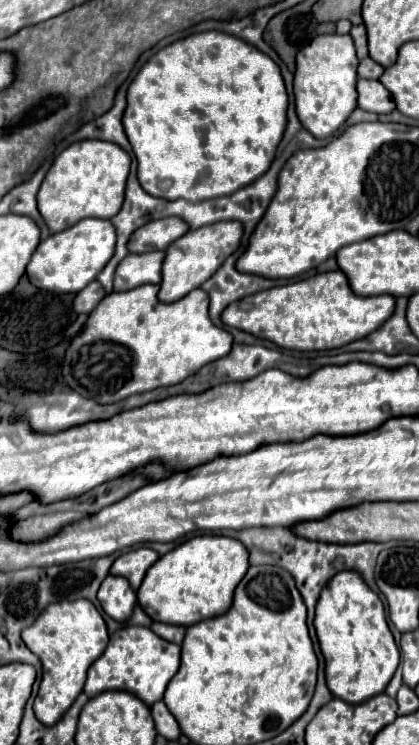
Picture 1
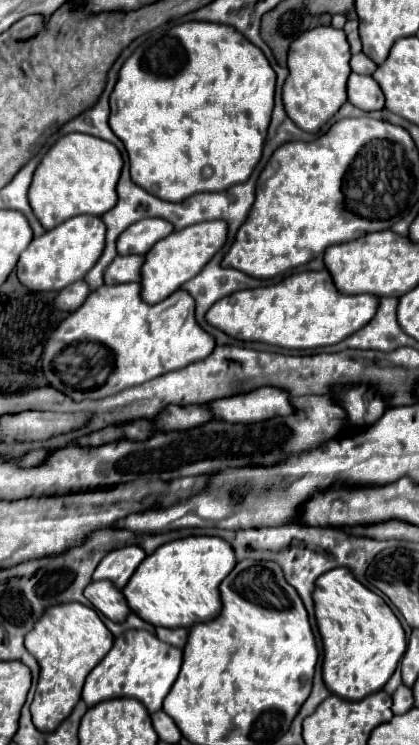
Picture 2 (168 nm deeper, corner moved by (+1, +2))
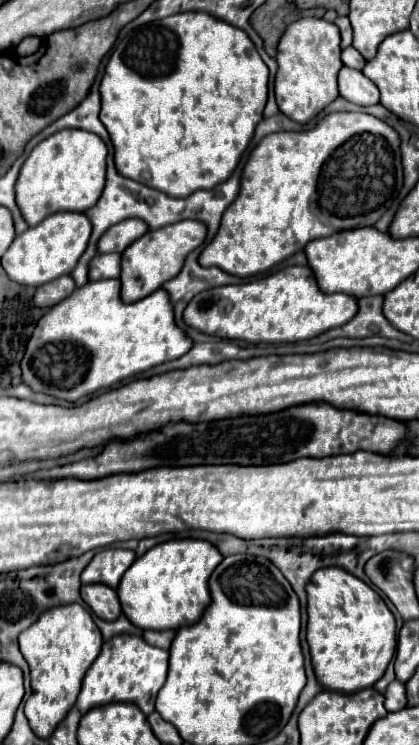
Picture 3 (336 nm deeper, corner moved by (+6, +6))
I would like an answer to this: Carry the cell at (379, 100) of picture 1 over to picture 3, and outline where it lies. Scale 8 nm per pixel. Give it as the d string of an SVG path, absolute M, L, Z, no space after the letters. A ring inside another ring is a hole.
M344 66L338 74L338 90L342 98L360 106L378 104L380 100L380 94L374 82L370 82L370 78L366 78L360 70L354 70L348 66Z

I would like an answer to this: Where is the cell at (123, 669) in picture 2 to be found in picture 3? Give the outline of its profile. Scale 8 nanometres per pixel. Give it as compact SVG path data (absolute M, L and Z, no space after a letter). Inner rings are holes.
M118 634L104 642L98 658L88 668L82 690L78 694L76 706L86 714L94 706L102 706L108 702L134 702L144 714L154 712L156 694L162 688L168 674L168 652L156 646L150 646L144 638L132 634Z

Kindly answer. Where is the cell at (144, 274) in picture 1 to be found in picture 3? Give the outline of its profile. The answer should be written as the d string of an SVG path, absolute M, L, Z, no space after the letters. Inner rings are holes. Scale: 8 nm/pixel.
M96 254L90 262L90 280L120 278L120 254Z

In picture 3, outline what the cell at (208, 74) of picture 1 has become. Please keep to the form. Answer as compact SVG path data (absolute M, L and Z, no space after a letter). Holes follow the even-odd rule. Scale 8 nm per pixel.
M182 12L122 38L106 64L100 94L100 120L112 138L118 172L172 198L182 198L196 190L214 188L236 170L262 120L268 94L268 66L244 30L210 14Z

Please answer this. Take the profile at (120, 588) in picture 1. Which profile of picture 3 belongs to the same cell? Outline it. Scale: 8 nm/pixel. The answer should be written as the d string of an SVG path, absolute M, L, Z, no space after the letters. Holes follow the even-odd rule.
M86 584L82 586L82 600L88 602L92 612L102 620L116 620L122 614L116 592L110 586L102 584Z

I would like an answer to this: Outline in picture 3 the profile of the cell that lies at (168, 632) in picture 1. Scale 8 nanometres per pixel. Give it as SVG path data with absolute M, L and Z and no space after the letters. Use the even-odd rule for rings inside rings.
M146 630L142 638L148 644L154 644L154 646L160 646L160 648L168 650L170 644L172 644L172 640L174 640L174 636L176 636L174 630Z

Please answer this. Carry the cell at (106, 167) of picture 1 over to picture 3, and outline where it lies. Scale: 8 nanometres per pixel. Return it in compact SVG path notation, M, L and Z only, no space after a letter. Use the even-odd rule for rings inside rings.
M60 130L42 140L26 158L16 182L16 202L28 226L36 226L54 212L84 212L94 206L102 196L106 156L108 148L102 138L86 130Z

